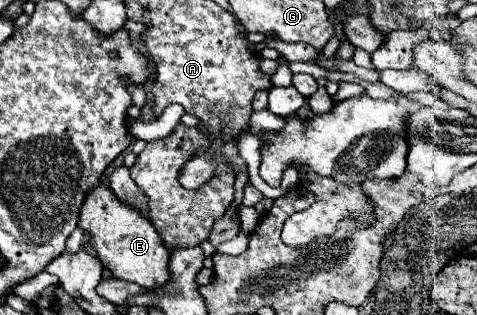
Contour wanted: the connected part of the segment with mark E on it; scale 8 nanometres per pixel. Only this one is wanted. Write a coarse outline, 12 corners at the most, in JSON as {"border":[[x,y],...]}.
{"border":[[109,188],[85,198],[79,228],[115,278],[169,282],[171,250]]}

